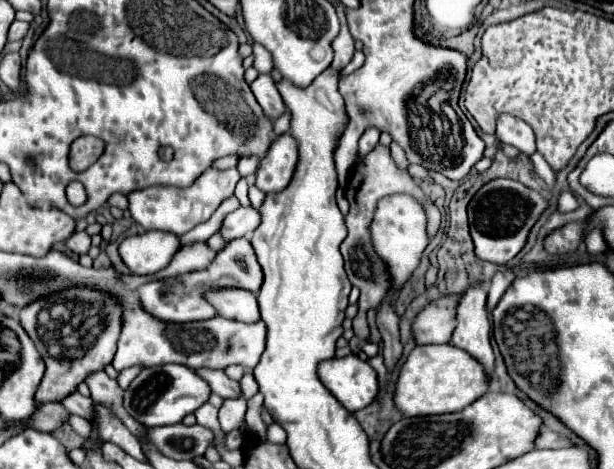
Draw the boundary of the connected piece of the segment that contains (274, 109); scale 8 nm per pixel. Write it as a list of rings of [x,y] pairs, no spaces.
[[[259,74],[259,78],[251,84],[251,90],[253,90],[257,102],[261,104],[265,116],[271,122],[285,114],[285,110],[287,110],[285,102],[283,102],[283,98],[281,98],[281,94],[279,94],[279,90],[277,90],[271,74]]]

